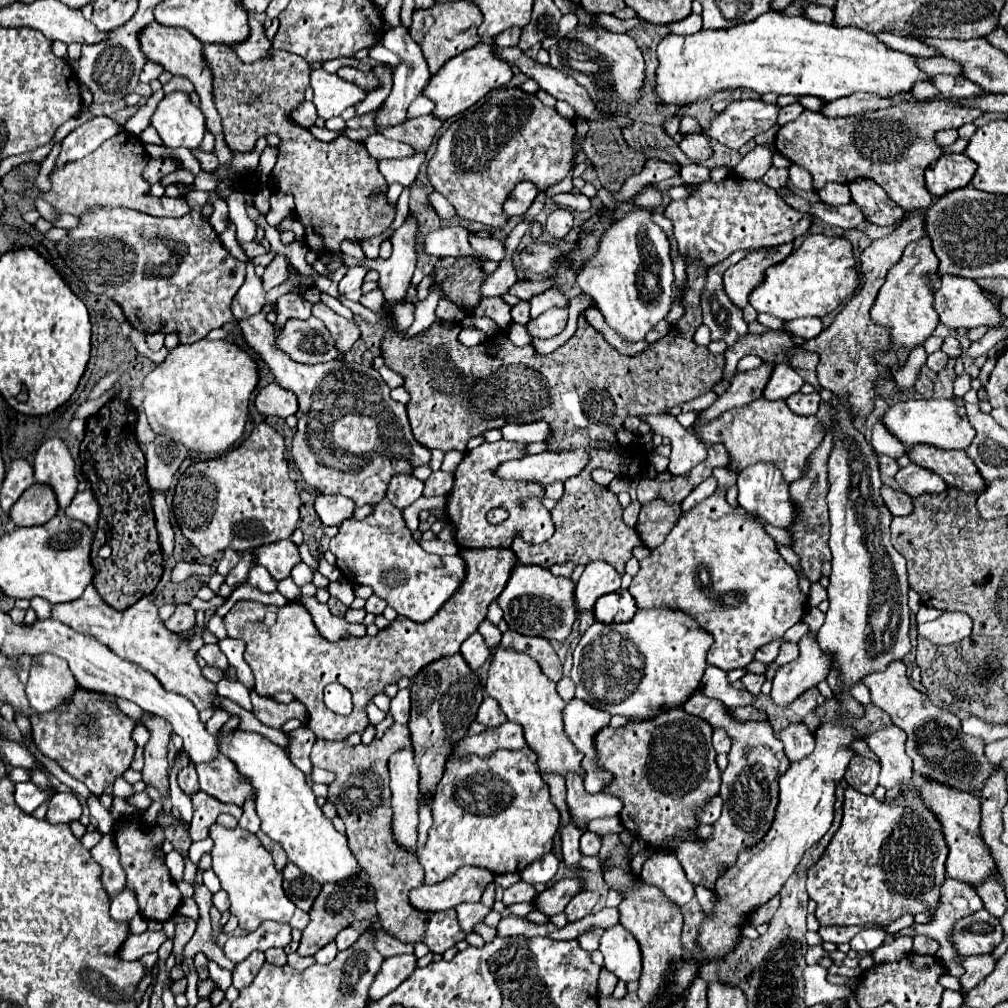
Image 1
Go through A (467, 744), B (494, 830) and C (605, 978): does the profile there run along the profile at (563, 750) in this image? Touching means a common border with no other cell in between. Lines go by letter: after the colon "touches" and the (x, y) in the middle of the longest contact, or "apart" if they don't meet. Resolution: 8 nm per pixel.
A: touches (520, 728)
B: touches (536, 756)
C: apart

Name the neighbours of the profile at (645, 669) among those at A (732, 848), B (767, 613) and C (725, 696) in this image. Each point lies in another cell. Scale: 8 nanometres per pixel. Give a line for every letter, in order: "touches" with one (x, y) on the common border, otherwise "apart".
A: touches (690, 697)
B: touches (681, 611)
C: touches (701, 678)

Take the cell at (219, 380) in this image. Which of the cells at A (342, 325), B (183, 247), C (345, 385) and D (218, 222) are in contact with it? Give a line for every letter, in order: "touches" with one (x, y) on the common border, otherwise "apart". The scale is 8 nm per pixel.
A: apart
B: touches (193, 342)
C: touches (254, 355)
D: apart

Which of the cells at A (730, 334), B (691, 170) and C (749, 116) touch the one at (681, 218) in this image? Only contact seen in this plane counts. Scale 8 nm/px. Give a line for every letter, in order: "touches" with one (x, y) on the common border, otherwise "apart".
A: touches (727, 257)
B: touches (700, 183)
C: apart

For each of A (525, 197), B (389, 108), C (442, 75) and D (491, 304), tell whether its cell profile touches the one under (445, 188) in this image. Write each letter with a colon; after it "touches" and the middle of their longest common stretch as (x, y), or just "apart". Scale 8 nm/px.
A: touches (513, 189)
B: apart
C: touches (483, 98)
D: apart

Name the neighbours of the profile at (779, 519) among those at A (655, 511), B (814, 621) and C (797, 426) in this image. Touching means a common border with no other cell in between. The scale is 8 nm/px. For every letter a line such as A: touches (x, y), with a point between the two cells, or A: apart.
A: apart
B: apart
C: touches (770, 462)

